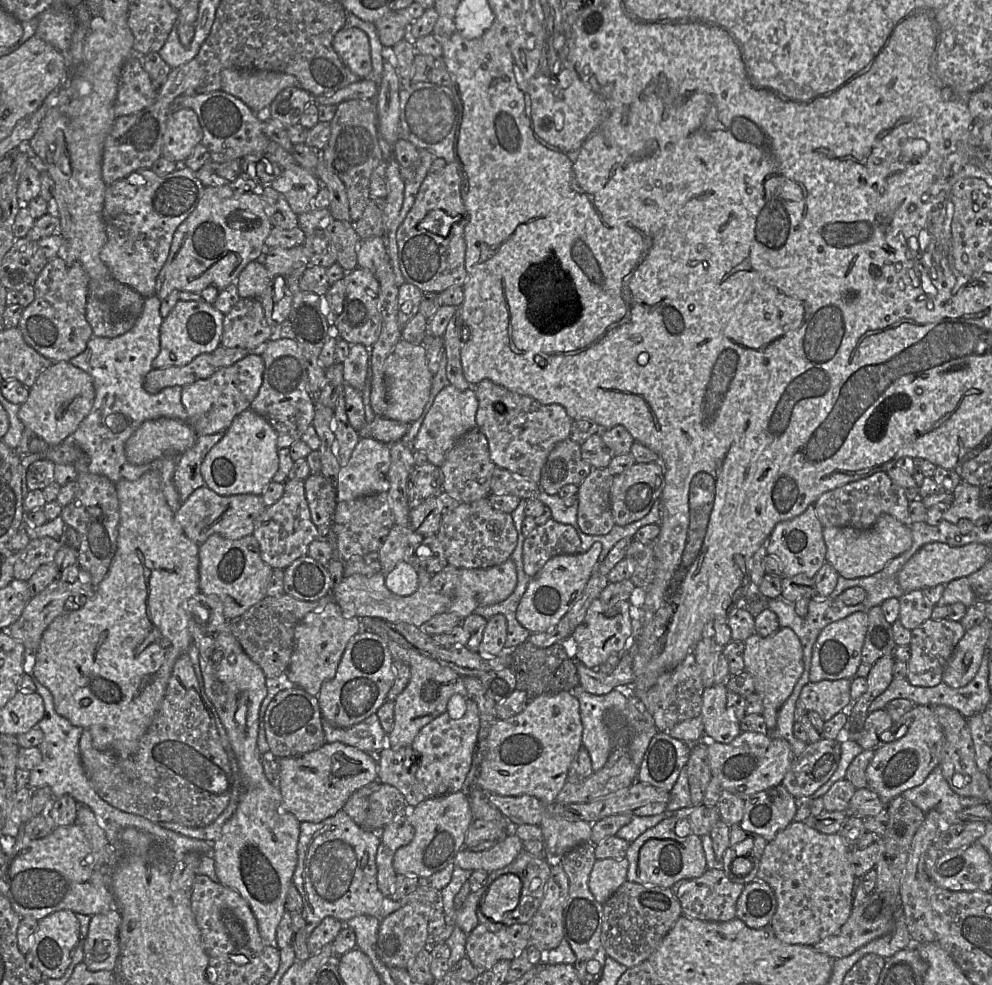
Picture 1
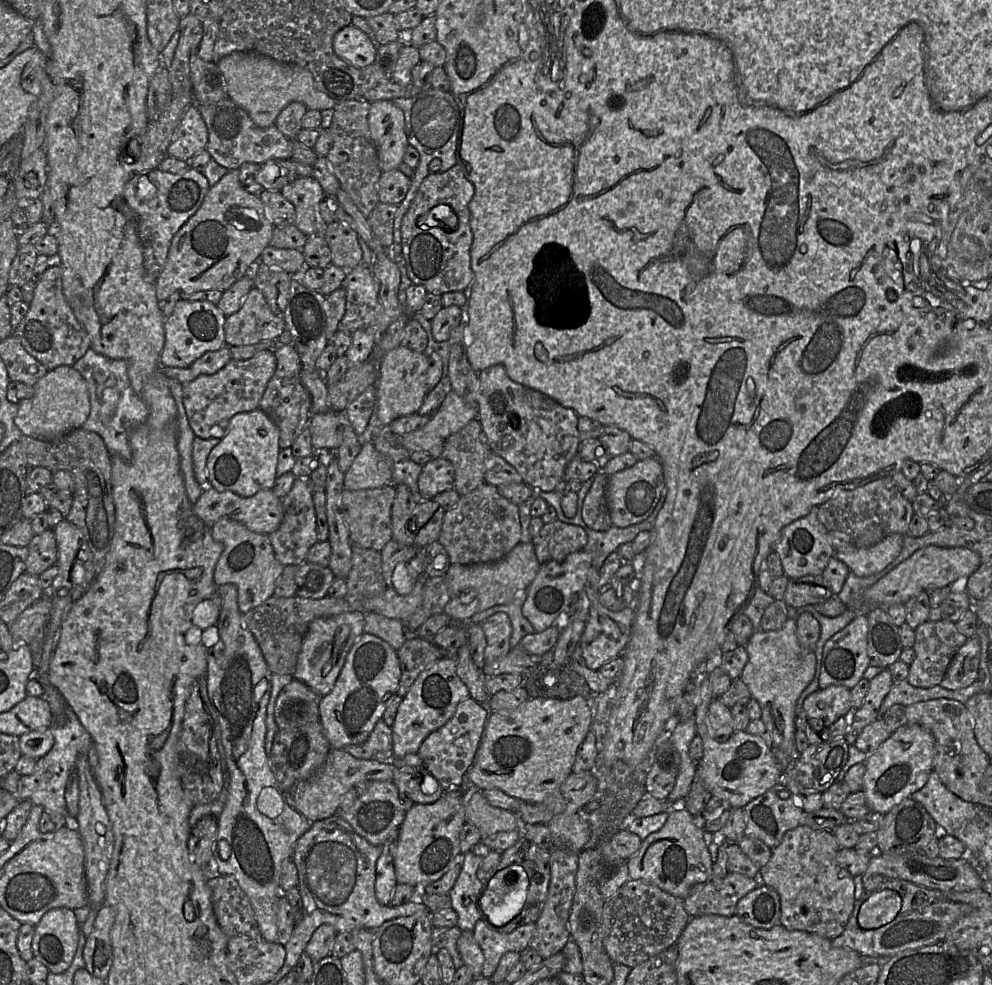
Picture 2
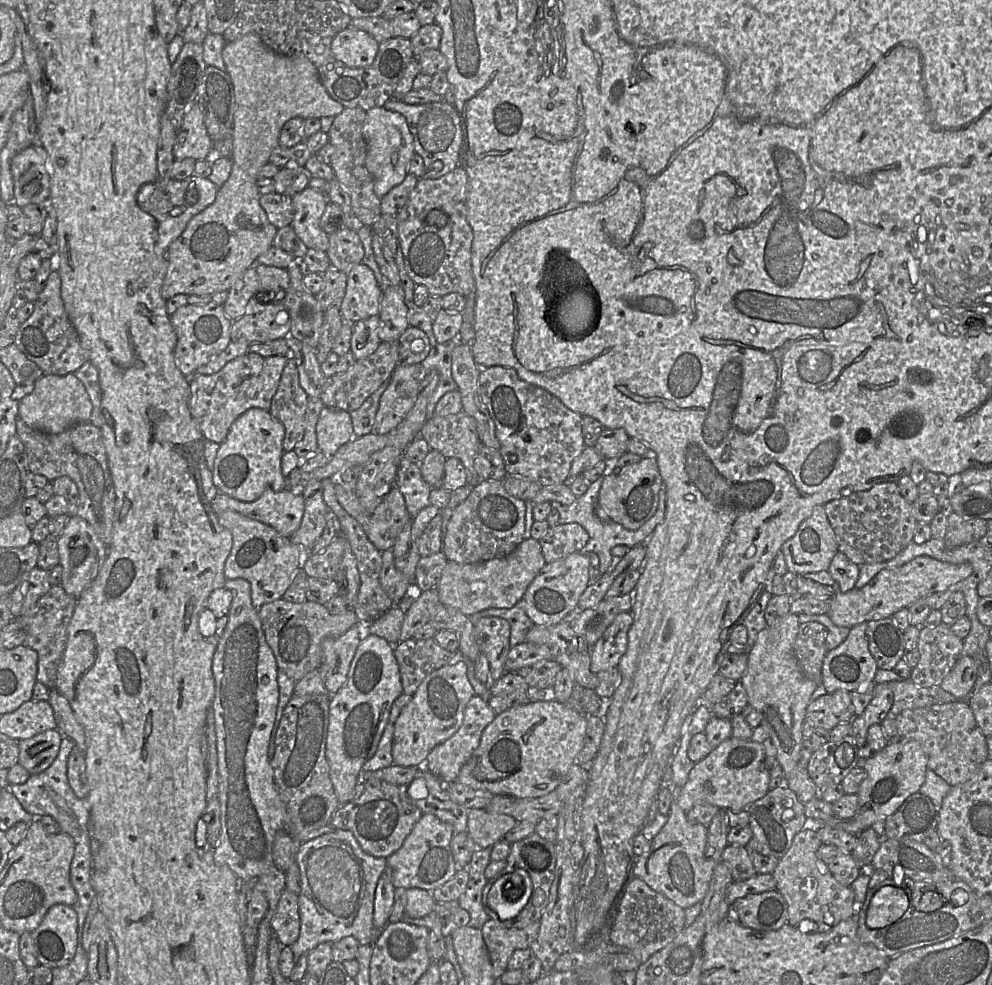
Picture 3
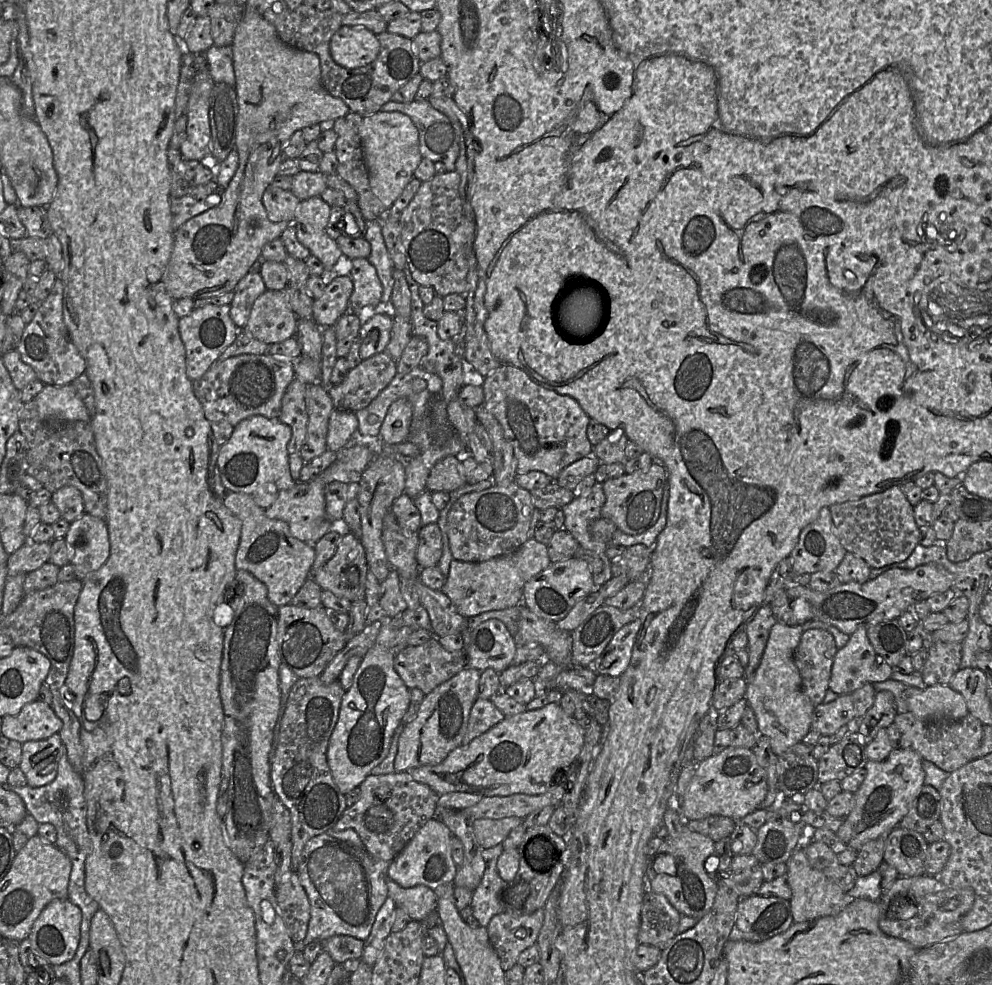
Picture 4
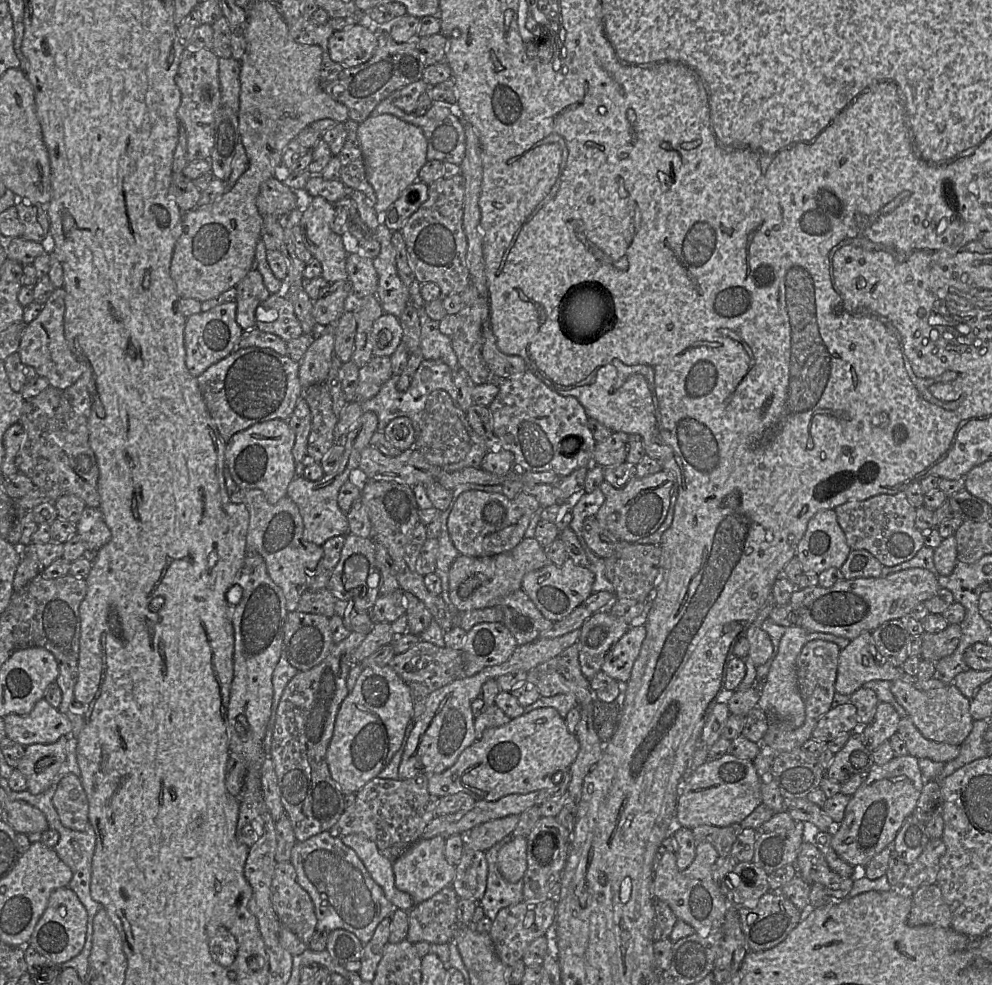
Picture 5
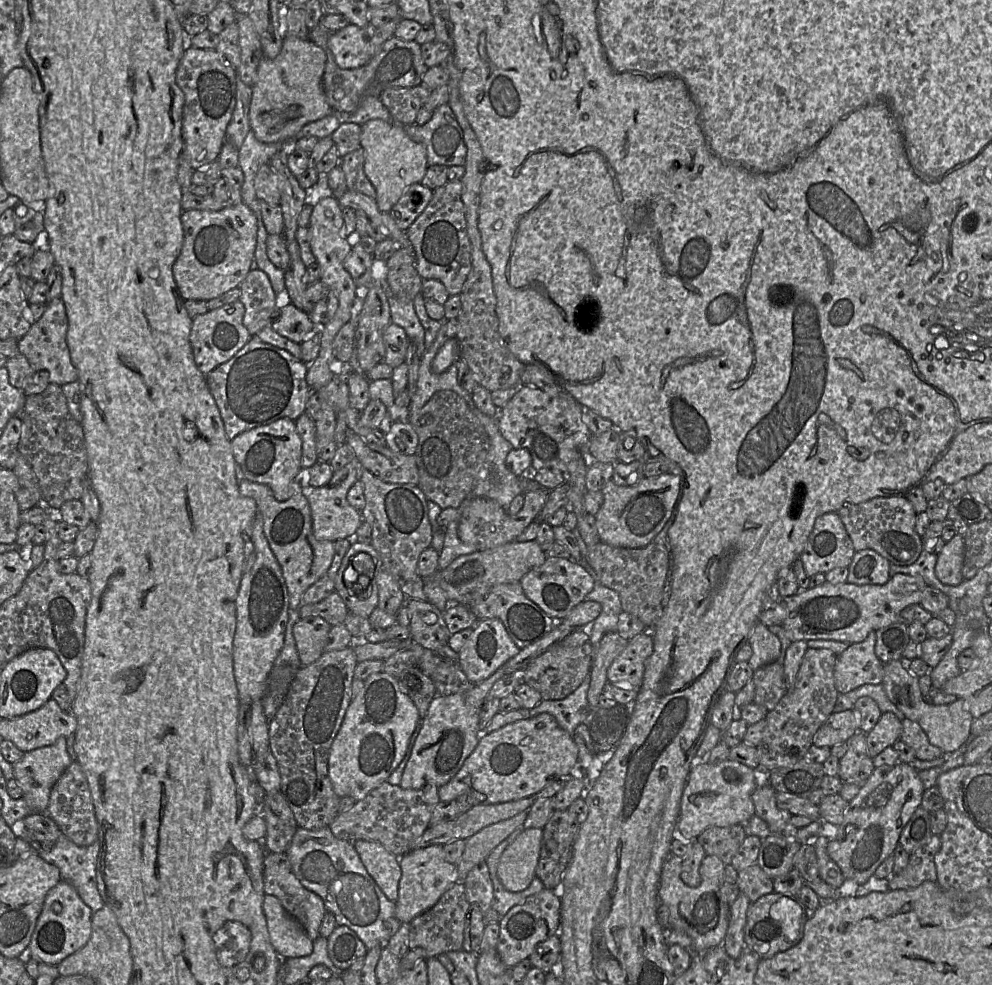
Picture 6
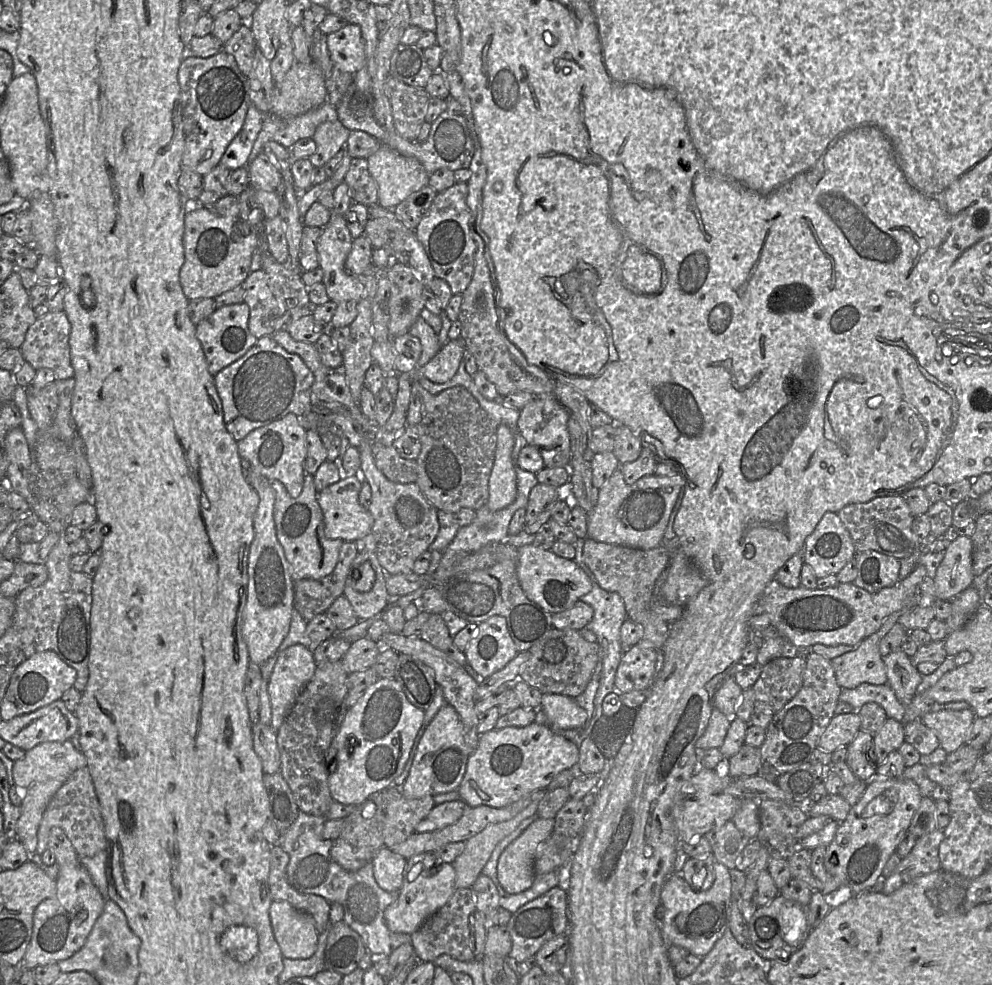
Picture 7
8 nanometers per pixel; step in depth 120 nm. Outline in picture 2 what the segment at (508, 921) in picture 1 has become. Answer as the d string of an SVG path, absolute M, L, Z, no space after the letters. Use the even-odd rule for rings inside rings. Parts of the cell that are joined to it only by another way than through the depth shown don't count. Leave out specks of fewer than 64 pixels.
M521 837L512 847L501 853L502 854L500 863L492 871L488 872L487 878L484 881L482 881L483 887L480 892L480 896L482 896L482 893L486 890L490 880L499 871L511 865L519 865L525 869L530 879L527 897L523 905L523 908L514 919L500 927L493 926L489 922L488 917L480 909L480 897L478 899L478 910L480 911L481 919L484 920L492 930L500 933L511 933L512 931L523 925L536 923L542 913L543 907L548 896L548 887L551 879L551 851L550 849L544 849L537 846L533 842L527 840L525 837Z

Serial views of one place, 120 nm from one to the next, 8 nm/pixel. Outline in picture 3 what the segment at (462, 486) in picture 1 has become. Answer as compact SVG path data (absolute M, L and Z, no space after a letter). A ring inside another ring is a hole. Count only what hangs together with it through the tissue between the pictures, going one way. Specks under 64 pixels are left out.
M464 412L445 417L431 417L424 424L419 437L428 443L430 450L441 453L446 459L460 460L466 470L467 485L475 487L484 481L475 469L475 458L483 444L479 440L477 427L472 417Z

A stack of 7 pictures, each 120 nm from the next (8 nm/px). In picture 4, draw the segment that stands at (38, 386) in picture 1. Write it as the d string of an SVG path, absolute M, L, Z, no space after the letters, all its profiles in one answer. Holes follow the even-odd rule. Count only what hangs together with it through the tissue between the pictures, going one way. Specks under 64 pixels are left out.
M72 384L44 385L34 401L39 418L45 423L91 423L91 415Z

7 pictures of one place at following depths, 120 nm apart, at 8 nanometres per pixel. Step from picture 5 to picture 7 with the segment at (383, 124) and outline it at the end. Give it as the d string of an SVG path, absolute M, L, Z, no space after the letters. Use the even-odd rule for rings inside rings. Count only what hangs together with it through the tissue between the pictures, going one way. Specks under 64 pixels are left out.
M381 145L367 160L369 172L377 185L378 204L385 209L394 209L410 194L428 185L430 175L416 158L403 156L386 145Z

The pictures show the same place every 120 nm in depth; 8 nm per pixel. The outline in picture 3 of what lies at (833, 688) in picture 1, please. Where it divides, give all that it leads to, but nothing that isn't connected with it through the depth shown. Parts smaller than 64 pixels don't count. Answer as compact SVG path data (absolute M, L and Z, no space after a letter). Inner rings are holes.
M837 690L812 700L806 709L805 721L810 727L830 731L840 723L851 722L854 716L850 692Z

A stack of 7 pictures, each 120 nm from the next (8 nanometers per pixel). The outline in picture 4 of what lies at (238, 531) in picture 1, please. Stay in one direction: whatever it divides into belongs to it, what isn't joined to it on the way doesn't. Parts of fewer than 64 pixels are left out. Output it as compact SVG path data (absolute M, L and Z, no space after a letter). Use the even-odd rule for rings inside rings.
M316 476L308 482L299 480L296 482L297 484L293 488L279 492L275 502L265 509L265 514L268 518L286 522L293 537L314 545L326 533L336 529L338 525L331 522L326 514L325 488L327 484Z

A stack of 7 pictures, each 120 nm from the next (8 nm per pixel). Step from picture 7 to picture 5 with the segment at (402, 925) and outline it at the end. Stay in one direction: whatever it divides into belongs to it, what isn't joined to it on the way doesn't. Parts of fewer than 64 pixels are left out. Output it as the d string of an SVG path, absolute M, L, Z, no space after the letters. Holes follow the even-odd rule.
M443 836L421 838L393 862L396 888L408 893L415 905L430 899L446 887L452 887L456 876L456 866L446 860L445 843L446 838Z

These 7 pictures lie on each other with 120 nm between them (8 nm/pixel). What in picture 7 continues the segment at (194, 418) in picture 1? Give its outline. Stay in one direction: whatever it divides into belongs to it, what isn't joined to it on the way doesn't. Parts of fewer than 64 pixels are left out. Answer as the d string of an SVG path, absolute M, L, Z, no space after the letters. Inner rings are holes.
M271 336L258 338L241 358L214 376L227 431L238 442L251 431L289 413L303 417L312 405L314 380L313 372L300 356L285 350Z

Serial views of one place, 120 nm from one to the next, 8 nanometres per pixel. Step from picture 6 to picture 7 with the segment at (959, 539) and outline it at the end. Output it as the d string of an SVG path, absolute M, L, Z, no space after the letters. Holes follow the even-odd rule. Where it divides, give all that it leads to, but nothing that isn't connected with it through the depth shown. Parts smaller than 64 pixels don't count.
M959 536L945 550L944 559L934 578L937 600L952 601L972 585L972 541L970 537Z

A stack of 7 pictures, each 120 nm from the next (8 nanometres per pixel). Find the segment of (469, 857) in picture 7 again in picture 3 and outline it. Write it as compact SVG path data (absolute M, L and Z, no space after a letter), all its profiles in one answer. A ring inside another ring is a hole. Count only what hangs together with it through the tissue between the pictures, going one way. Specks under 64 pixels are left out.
M473 808L468 810L467 833L477 848L492 848L517 823L512 816Z

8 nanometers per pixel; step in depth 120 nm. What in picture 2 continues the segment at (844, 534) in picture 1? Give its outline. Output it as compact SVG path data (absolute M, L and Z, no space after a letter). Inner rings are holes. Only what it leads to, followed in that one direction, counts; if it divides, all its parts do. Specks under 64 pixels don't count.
M893 533L871 547L835 551L834 557L844 562L855 575L868 577L882 571L900 554L903 539L903 534Z

